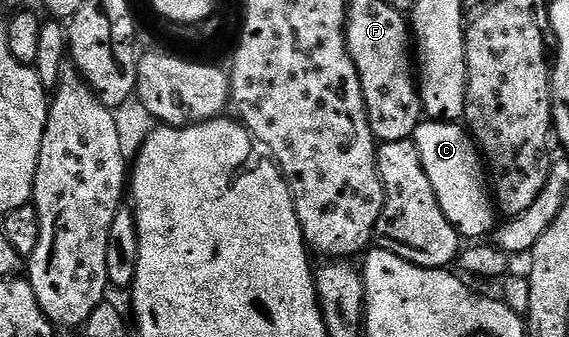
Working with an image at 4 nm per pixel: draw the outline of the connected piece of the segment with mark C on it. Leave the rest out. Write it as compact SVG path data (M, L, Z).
M424 120L415 130L412 141L422 156L423 167L438 196L442 212L461 237L480 240L487 233L489 235L497 225L498 212L490 195L486 164L471 133L461 123Z

